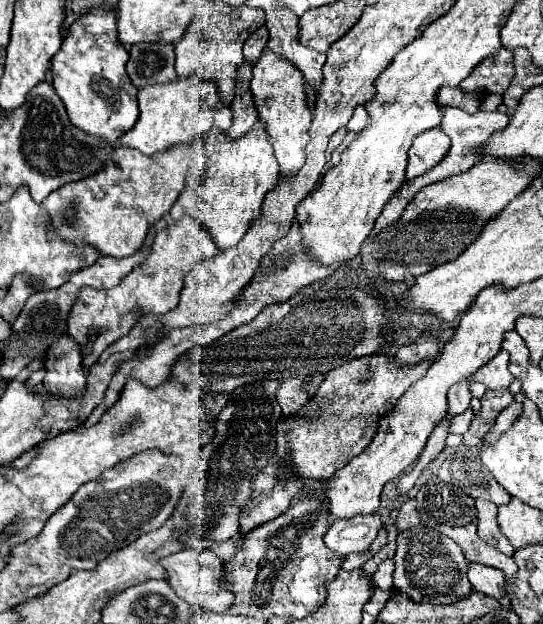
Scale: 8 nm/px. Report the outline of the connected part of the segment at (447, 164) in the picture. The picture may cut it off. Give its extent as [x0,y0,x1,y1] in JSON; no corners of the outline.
[414,108,510,188]

